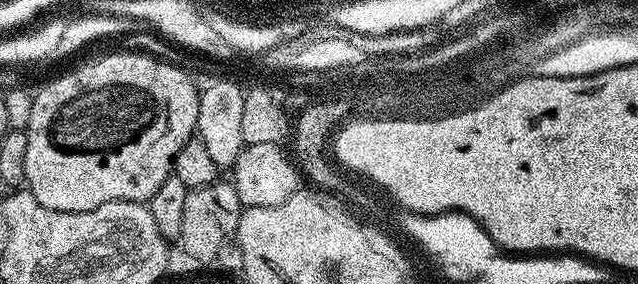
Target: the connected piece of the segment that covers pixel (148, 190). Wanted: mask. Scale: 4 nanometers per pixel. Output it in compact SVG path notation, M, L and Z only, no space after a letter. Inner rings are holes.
M118 50L112 58L100 58L98 60L91 60L89 62L82 62L82 67L77 67L74 71L69 71L66 75L61 75L58 79L53 79L41 92L33 95L33 104L31 105L31 117L27 130L24 132L25 136L25 179L27 182L27 189L35 197L35 201L39 201L39 205L43 205L47 209L55 209L56 211L90 211L95 209L99 205L104 203L110 203L116 199L125 199L128 203L140 203L142 201L147 201L152 195L156 193L159 189L159 185L163 185L163 181L168 179L171 174L171 168L173 166L173 159L179 153L179 149L183 149L183 145L189 139L194 138L195 132L197 130L197 110L199 109L199 92L197 91L195 85L192 84L188 77L187 70L184 66L176 67L169 63L160 63L155 61L151 57L146 55L136 55L135 53L127 53L126 51Z

